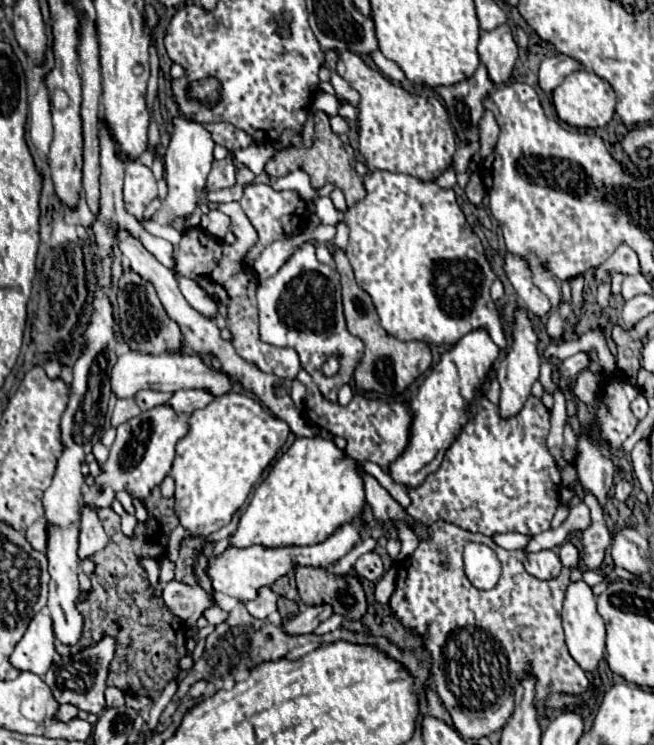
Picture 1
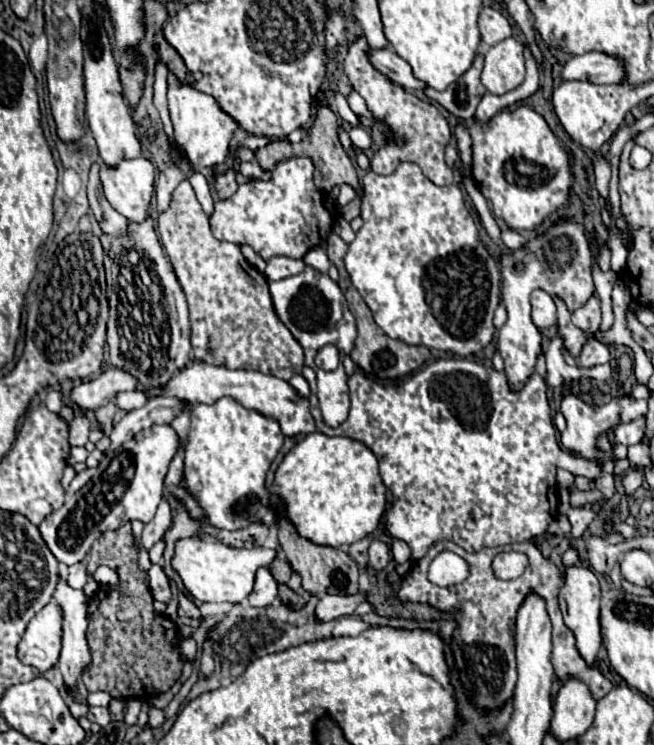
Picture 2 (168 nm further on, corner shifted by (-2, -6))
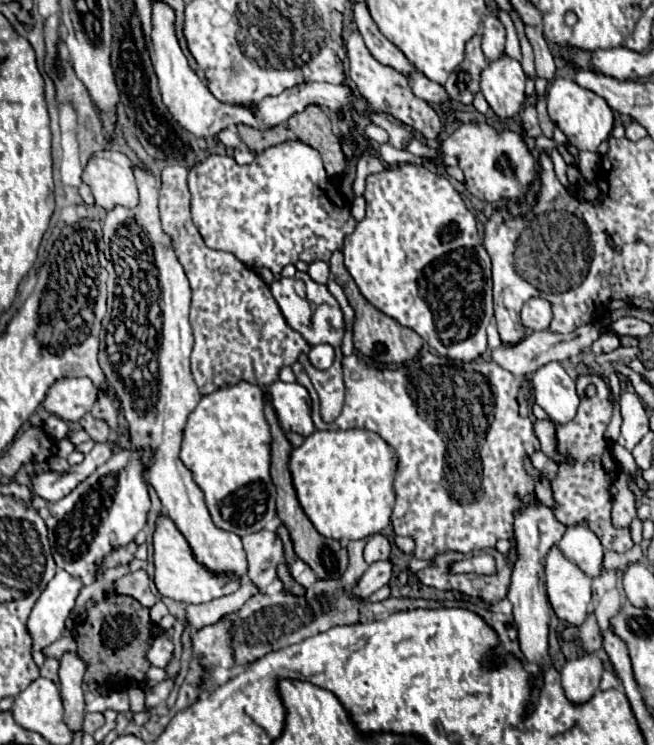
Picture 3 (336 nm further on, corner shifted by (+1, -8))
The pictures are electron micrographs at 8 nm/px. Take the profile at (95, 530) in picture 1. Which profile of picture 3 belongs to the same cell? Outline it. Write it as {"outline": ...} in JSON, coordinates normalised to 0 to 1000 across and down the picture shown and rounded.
{"outline":[[[87,766],[87,772],[72,783],[72,788],[66,791],[66,796],[54,807],[54,815],[50,815],[47,826],[44,826],[41,842],[44,842],[44,850],[50,855],[50,885],[54,885],[57,893],[66,893],[66,887],[69,887],[69,879],[63,877],[63,871],[72,868],[72,866],[78,866],[84,858],[93,855],[93,850],[99,844],[99,831],[112,820],[115,801],[118,801],[118,796],[121,796],[124,788],[127,788],[127,783],[124,783],[121,774],[112,774],[102,766]]]}

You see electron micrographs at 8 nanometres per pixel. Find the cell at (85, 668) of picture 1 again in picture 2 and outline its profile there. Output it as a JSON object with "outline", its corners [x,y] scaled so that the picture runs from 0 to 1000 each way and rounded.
{"outline":[[[138,949],[135,952],[135,960],[131,960],[141,970],[150,970],[156,976],[162,976],[168,968],[171,968],[171,960],[162,949]]]}

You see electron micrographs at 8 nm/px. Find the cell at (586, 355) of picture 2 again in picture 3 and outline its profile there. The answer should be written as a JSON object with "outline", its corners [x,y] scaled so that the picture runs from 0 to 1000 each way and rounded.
{"outline":[[[925,444],[907,463],[904,463],[904,471],[907,474],[934,474],[937,468],[943,468],[950,460],[946,460],[946,450],[940,450],[937,444]]]}

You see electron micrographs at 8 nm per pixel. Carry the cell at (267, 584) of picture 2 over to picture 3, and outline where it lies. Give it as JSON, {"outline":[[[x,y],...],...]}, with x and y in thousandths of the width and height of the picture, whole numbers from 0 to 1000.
{"outline":[[[393,713],[372,721],[372,734],[381,753],[378,774],[405,793],[424,774],[424,758],[433,753],[433,729],[420,713]]]}

